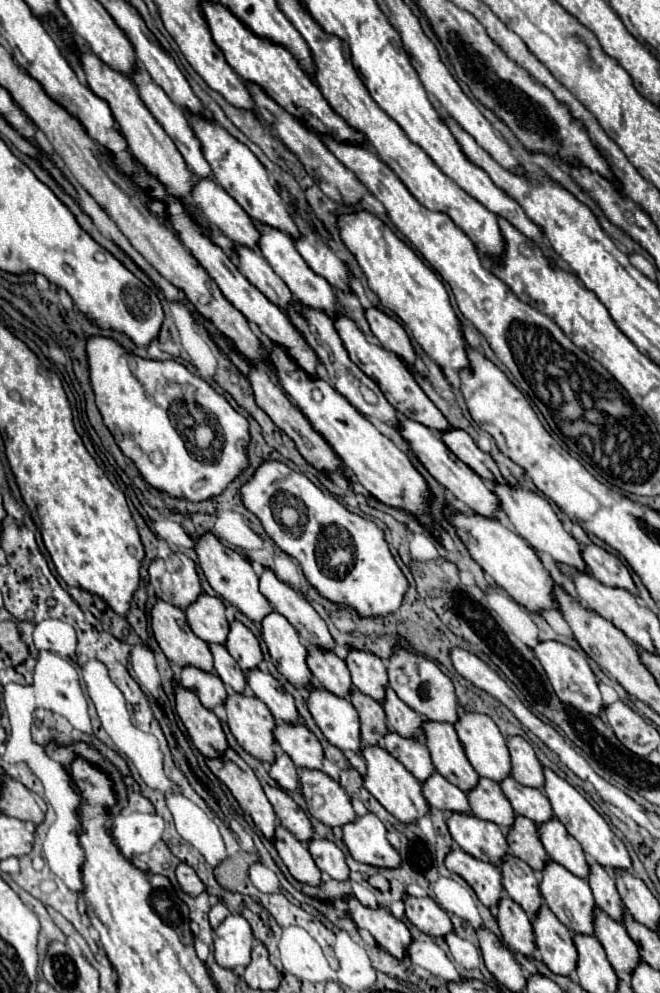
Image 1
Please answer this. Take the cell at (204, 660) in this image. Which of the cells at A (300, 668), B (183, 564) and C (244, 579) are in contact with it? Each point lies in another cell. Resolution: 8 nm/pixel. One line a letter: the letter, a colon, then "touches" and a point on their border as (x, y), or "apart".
A: apart
B: touches (171, 603)
C: apart

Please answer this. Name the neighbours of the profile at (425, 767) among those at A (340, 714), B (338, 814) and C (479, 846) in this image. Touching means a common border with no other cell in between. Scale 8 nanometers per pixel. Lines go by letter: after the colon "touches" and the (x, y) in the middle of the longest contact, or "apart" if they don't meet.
A: apart
B: apart
C: apart

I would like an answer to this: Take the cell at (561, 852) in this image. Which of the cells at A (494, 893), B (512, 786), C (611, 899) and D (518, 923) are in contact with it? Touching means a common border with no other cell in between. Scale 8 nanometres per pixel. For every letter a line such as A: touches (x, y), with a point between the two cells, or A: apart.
A: apart
B: touches (545, 820)
C: touches (588, 870)
D: apart

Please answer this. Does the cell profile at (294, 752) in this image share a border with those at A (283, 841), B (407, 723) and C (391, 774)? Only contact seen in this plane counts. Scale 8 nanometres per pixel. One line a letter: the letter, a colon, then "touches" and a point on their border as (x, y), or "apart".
A: apart
B: apart
C: apart

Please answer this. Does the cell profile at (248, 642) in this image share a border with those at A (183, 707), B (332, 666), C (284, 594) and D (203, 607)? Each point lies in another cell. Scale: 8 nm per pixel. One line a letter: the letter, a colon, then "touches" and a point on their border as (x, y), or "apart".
A: apart
B: apart
C: apart
D: touches (227, 633)

